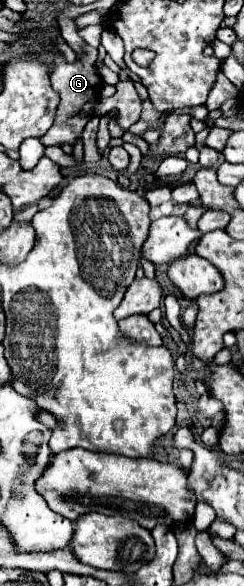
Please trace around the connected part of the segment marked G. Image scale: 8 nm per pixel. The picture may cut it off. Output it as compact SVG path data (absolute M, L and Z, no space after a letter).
M83 44L81 46L81 56L77 56L75 62L67 62L59 54L49 60L49 62L53 62L53 66L51 66L53 70L49 72L49 78L51 78L51 86L59 94L59 106L57 106L53 126L41 138L43 146L59 146L59 148L63 144L75 146L77 140L81 138L83 130L85 130L85 124L95 116L95 104L97 104L99 92L103 88L103 80L97 72L97 66L95 66L97 58L99 58L99 52L93 46Z

